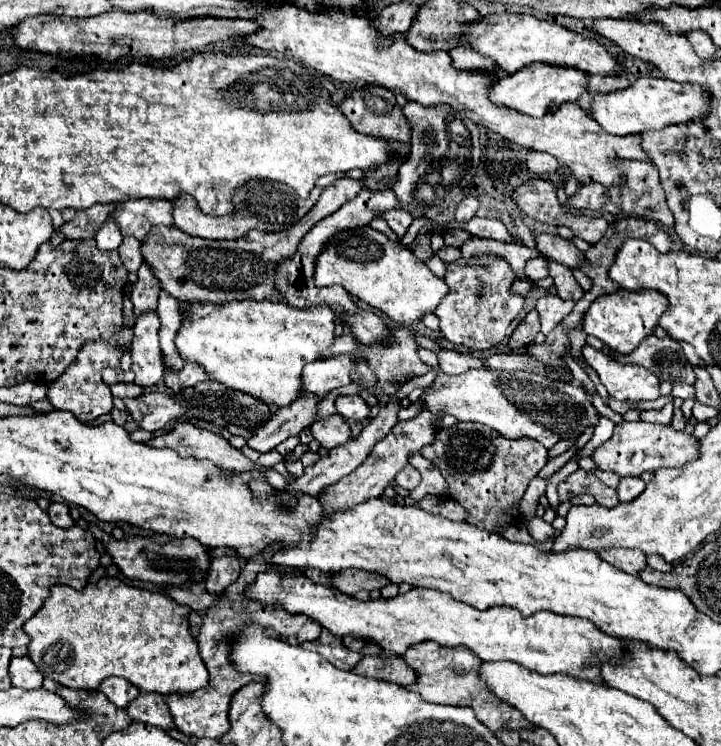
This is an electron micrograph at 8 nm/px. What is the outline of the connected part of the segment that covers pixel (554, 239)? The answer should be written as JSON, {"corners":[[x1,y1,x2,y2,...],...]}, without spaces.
{"corners":[[532,231,534,239,536,239,536,249,550,261,556,263,564,263,570,269,578,269,580,261,582,261,582,251,578,251,572,243,568,243,566,239,558,237,558,235,550,235,550,233,540,233,540,231]]}

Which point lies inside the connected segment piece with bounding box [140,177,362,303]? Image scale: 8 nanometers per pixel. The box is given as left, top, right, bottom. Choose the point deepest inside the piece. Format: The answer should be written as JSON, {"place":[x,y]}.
{"place":[187,267]}

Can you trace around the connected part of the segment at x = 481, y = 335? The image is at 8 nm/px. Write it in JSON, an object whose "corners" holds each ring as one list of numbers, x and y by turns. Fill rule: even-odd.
{"corners":[[494,259,490,265,448,265,444,281,450,291,436,307,440,319,440,333,454,345,484,351,498,345,506,337,508,325,518,317,524,307,520,295,510,293,510,285,516,279,514,271,504,259],[478,279,480,283,474,283]]}

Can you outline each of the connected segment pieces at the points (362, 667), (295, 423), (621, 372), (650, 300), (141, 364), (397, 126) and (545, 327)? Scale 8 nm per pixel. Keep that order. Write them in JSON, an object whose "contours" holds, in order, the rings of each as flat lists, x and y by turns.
{"contours":[[[378,655,378,657,362,657,358,665,352,669,356,675,396,683,396,685,410,685,416,681,414,669,406,665,402,657,390,657,390,655]],[[308,395,308,397,296,399,292,407,280,407,278,413,266,425,254,431,254,435,248,439,248,447,260,453,266,453,266,451,272,451,278,443,286,441,288,437,298,435,302,429,312,425,318,403,320,403,318,397]],[[584,345,582,353,584,359,596,369,610,397,630,403,652,401,660,397,660,379,652,371,636,365,622,365,604,351,592,349,588,345]],[[618,289,610,295,598,297,588,313,584,315,584,333,598,337,602,343,618,351,620,355,632,353,642,339,652,335,654,327,658,325,660,315,668,309,668,299,660,295,660,291,628,291,628,289]],[[156,311,140,315,134,325,134,341,130,347,134,383,140,387,154,387,164,377,164,363,158,343,158,315]],[[366,85,362,89,352,91,342,103,340,103,340,111,346,115,346,119,352,123,352,127,358,133,370,135,370,137,380,137,380,139,388,139,388,141,402,141,408,143,408,123,406,117,400,109,400,105,396,103,396,97,392,91,378,87,378,85]],[[544,295,536,301,536,311,540,313,540,323,542,323,542,333,548,335,570,311,574,309,572,301,564,301,558,295]]]}

